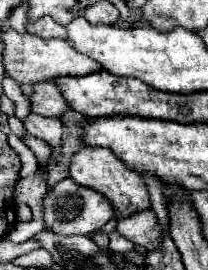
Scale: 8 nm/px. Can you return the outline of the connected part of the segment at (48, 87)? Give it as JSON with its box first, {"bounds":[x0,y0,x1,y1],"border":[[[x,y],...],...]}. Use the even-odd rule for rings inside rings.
{"bounds":[29,82,69,118],"border":[[[53,82],[33,84],[33,94],[29,96],[29,102],[31,102],[31,112],[39,116],[61,118],[63,114],[69,112],[67,102],[63,100],[59,88]]]}

